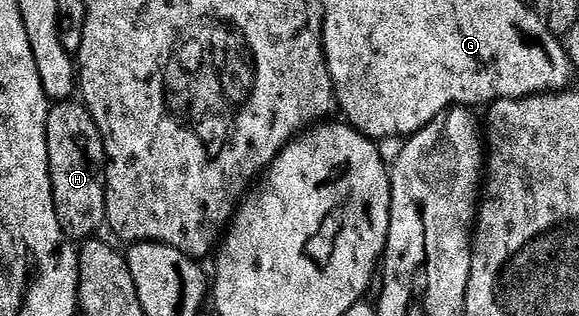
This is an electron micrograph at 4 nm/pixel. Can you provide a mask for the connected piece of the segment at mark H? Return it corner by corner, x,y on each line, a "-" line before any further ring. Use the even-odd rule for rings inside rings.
74,95
50,104
47,117
49,135
49,175
53,179
53,202
66,234
84,238
103,221
105,200
105,155
101,132
89,105

